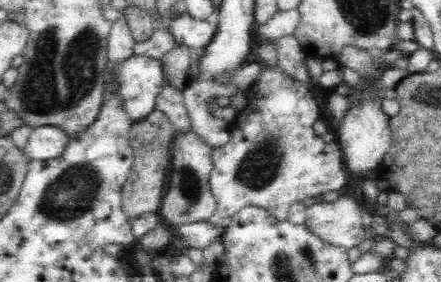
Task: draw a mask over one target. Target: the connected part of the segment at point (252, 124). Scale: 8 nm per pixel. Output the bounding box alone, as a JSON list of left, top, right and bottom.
[207,65,347,228]

